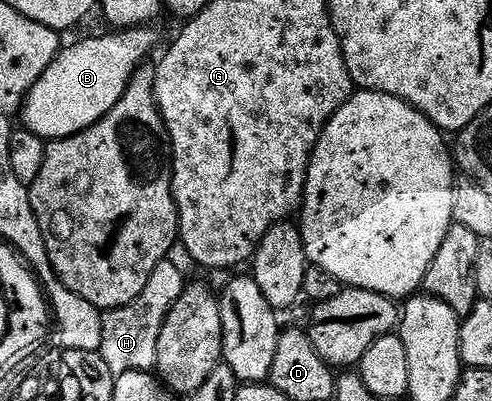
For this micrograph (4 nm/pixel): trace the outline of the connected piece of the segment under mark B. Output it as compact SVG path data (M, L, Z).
M149 26L123 30L121 33L110 33L103 39L82 39L71 47L63 46L55 60L27 93L25 103L20 110L25 130L36 133L42 139L53 141L67 139L92 125L96 125L124 97L128 85L134 80L140 68L147 62L150 50L158 43L158 35Z

